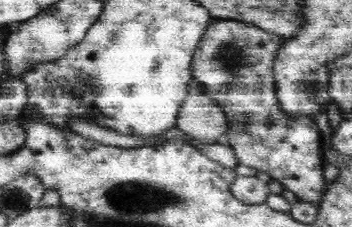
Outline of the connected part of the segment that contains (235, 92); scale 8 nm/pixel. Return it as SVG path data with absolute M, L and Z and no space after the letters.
M217 18L207 26L199 46L191 60L191 74L202 85L204 93L223 109L227 115L227 132L229 146L233 147L240 164L252 166L261 176L275 179L283 189L291 190L298 202L318 204L323 198L323 164L322 137L316 121L307 116L293 119L280 109L275 92L274 60L284 45L284 38L270 33L255 25L239 22L233 18Z

